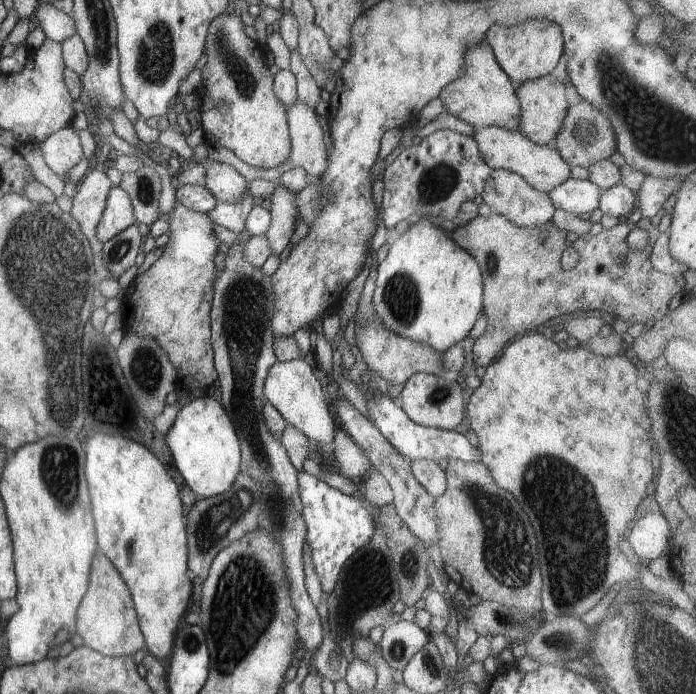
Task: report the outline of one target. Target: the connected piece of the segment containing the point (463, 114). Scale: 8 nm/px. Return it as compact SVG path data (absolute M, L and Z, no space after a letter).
M482 41L463 48L463 74L445 84L438 98L441 100L443 111L471 127L495 126L518 130L520 108L514 93L510 79L497 65L490 46Z

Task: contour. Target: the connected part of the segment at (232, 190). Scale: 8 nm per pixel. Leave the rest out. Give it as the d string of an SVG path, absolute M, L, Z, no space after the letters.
M211 162L205 169L204 187L212 196L215 196L217 203L239 202L245 194L245 178L235 171L235 168L218 162Z

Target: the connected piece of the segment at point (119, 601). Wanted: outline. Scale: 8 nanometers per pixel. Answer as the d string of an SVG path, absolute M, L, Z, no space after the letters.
M95 550L89 568L87 589L75 610L75 634L81 638L83 646L103 656L132 656L144 648L129 590L113 564L101 554L101 550Z

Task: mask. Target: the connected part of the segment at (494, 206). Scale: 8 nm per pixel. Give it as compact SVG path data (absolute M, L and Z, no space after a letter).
M491 169L489 176L483 182L481 192L483 203L489 206L492 213L507 218L517 227L539 227L550 221L554 207L547 193L534 190L528 186L517 174L504 169Z

